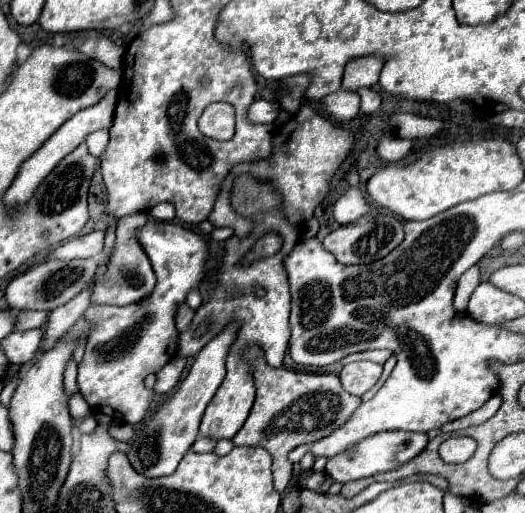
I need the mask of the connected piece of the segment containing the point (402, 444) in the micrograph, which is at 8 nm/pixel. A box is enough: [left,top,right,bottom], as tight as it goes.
[326,432,428,482]

